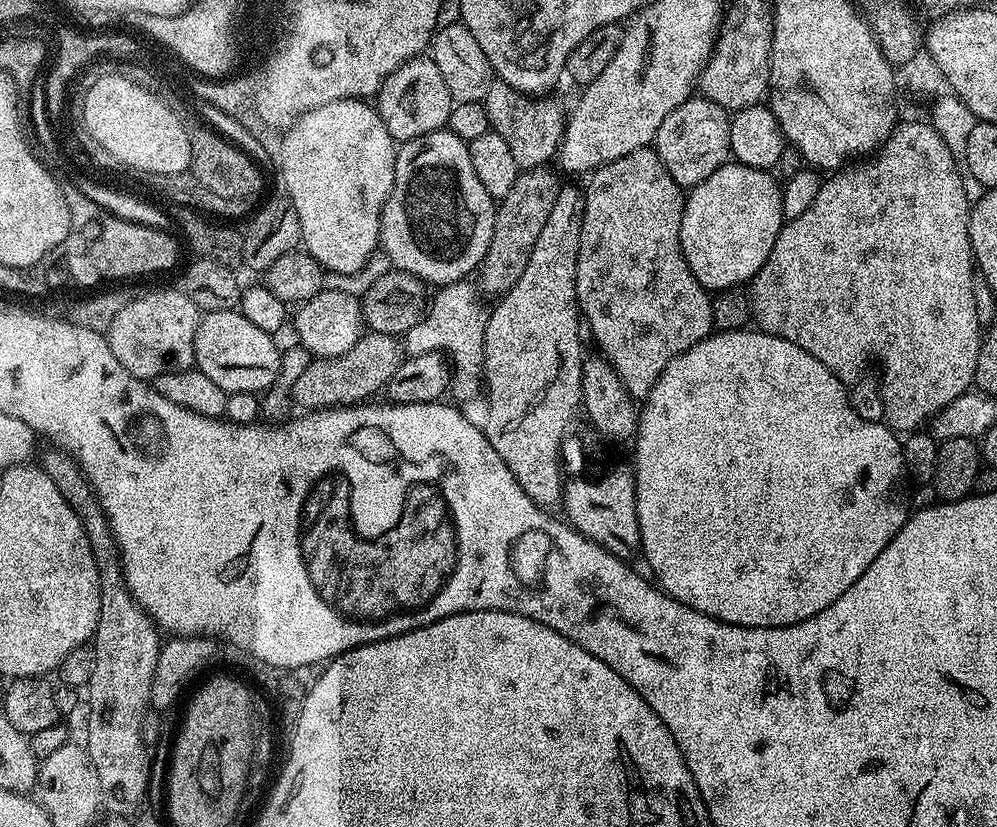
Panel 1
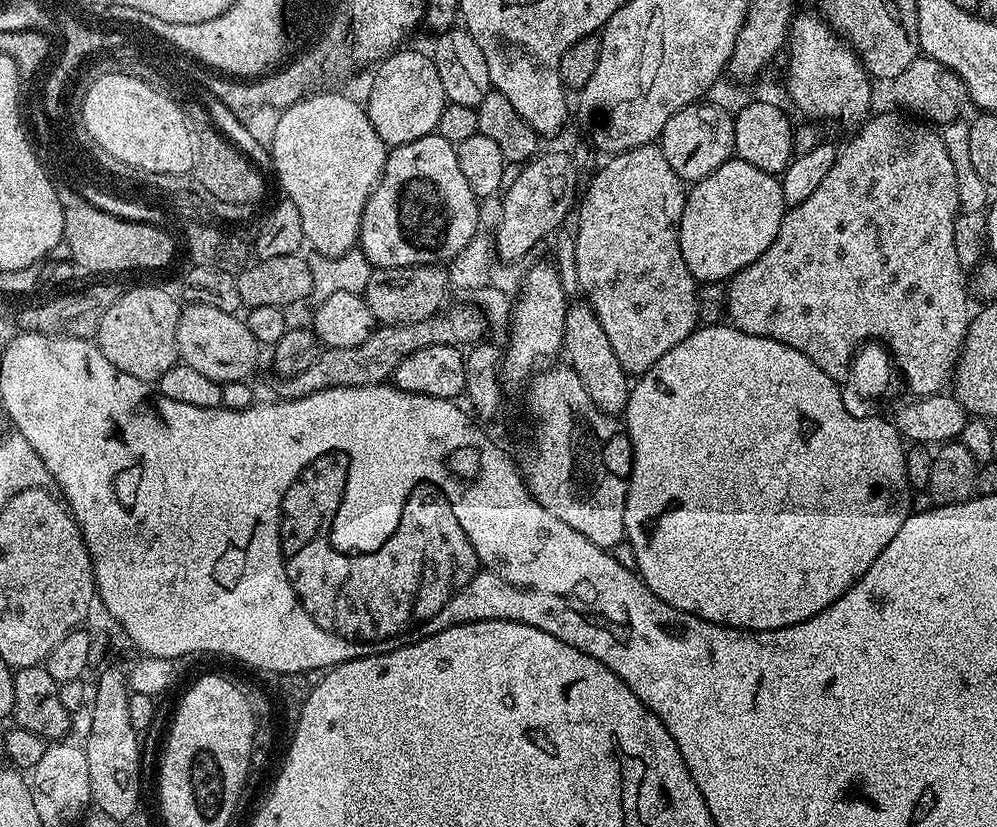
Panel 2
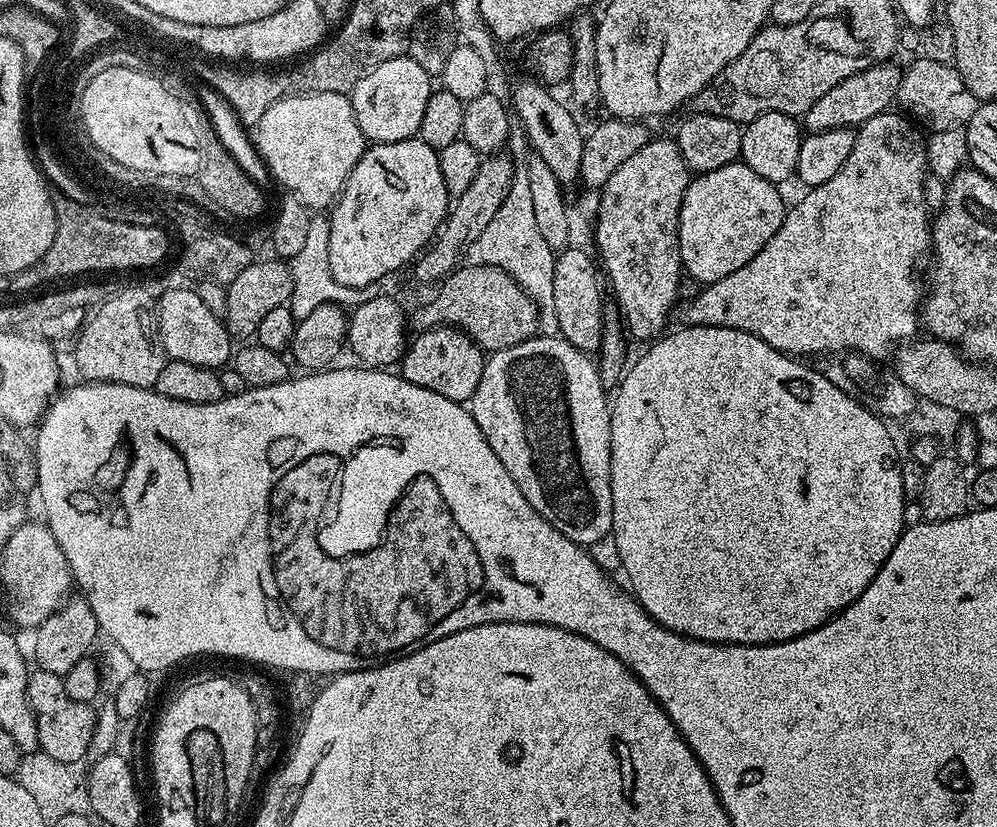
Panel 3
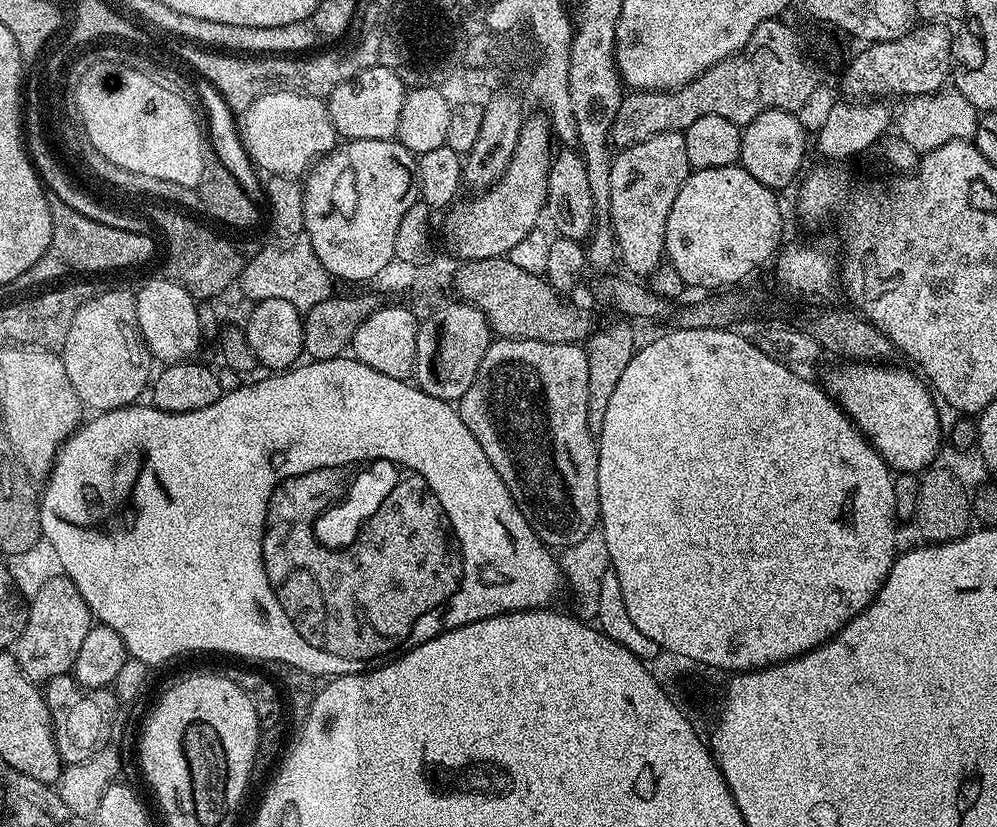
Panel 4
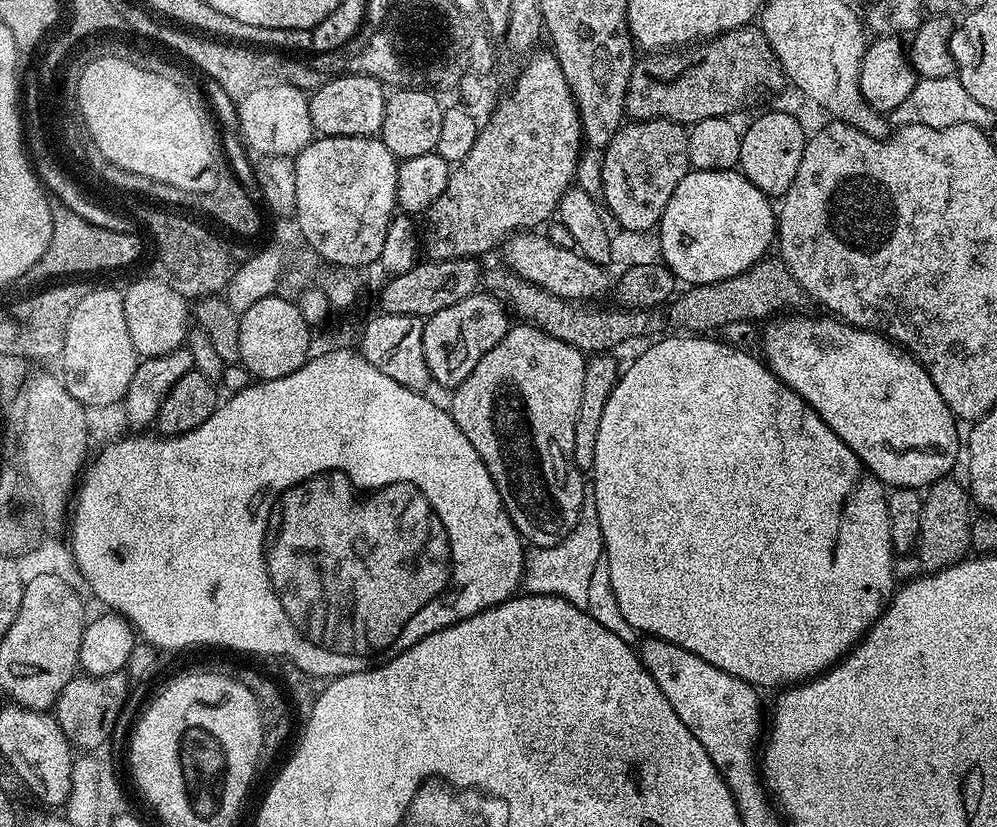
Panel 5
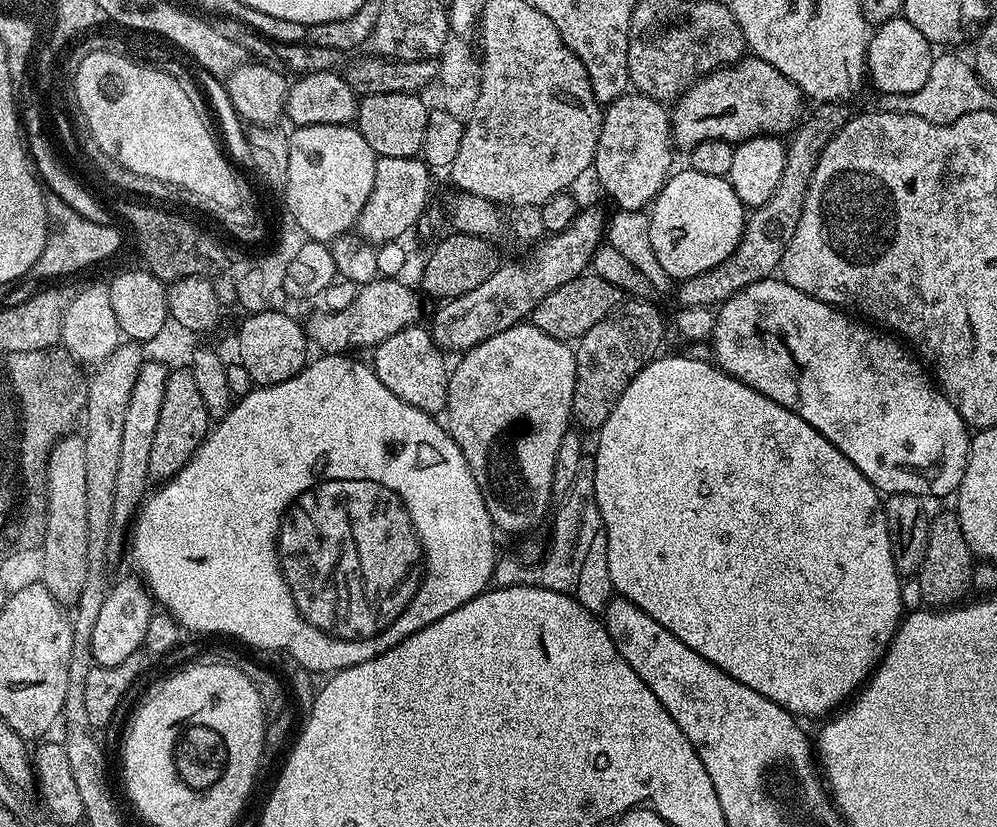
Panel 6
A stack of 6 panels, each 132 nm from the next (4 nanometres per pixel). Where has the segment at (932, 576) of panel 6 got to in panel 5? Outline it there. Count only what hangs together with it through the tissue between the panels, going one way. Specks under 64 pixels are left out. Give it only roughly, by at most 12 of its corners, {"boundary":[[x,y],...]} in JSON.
{"boundary":[[965,485],[923,493],[918,557],[941,572],[971,549],[974,508]]}

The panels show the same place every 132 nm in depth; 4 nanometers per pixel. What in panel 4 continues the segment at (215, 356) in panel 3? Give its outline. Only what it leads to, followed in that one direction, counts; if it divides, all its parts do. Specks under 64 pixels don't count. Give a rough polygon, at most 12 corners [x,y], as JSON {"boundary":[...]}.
{"boundary":[[169,279],[136,292],[138,326],[160,362],[202,345],[197,301]]}

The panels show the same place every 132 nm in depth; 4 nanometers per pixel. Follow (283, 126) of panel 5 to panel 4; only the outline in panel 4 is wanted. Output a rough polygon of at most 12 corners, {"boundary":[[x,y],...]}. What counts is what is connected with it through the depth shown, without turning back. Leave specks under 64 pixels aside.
{"boundary":[[269,90],[238,120],[261,173],[300,178],[337,147],[321,97]]}

